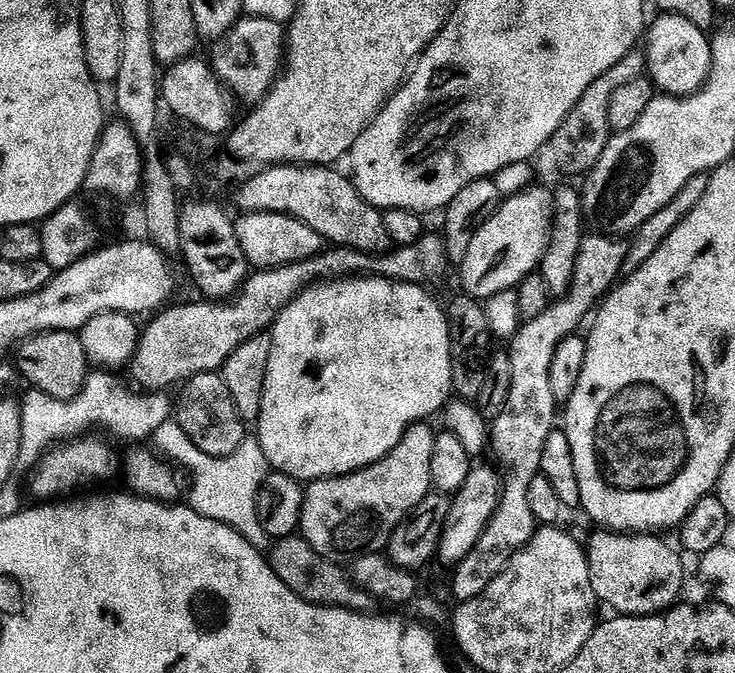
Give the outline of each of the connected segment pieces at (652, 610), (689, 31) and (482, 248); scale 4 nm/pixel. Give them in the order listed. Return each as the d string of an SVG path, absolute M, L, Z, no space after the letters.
M601 531L586 540L590 578L596 599L601 605L609 604L613 613L625 616L655 616L667 612L681 599L684 564L680 561L681 553L675 547L672 549L666 541L659 540L656 534Z
M663 14L655 17L657 20L647 25L646 43L642 51L646 61L646 72L653 84L666 96L693 96L699 92L708 80L712 69L712 42L705 29L694 26L694 22L686 22L686 18L666 16Z
M533 186L517 196L507 197L489 220L481 226L470 242L470 250L466 250L466 258L458 265L460 284L465 293L477 302L487 302L494 294L502 294L502 290L519 288L520 283L540 268L540 260L548 248L548 234L552 230L552 198L553 193L544 188Z

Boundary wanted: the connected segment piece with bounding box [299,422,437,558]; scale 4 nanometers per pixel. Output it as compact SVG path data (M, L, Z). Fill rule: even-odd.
M421 422L411 424L406 434L390 450L386 458L374 462L357 472L350 472L345 476L324 476L321 480L311 481L304 493L302 518L299 531L304 539L314 546L323 556L332 558L335 552L345 552L348 558L366 552L384 552L396 527L417 510L416 507L433 491L432 459L434 458L434 442L437 433L432 432L431 423Z

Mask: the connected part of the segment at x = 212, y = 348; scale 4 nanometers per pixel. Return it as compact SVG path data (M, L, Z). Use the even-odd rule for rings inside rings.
M301 262L253 271L244 282L235 302L201 302L202 304L180 304L177 308L165 307L159 314L153 315L148 328L146 324L143 329L134 366L182 366L200 368L204 372L223 369L224 363L232 357L234 350L238 350L238 346L242 346L250 338L267 333L279 318L280 311L309 287L313 279L312 266L311 263Z

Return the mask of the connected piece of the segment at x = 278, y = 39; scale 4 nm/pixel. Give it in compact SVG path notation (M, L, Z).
M262 17L241 18L236 27L228 34L226 38L228 49L224 52L224 76L228 79L227 87L232 87L231 95L237 96L240 100L245 100L248 106L255 105L264 99L272 90L272 85L276 83L282 72L282 24L278 21L267 20Z

